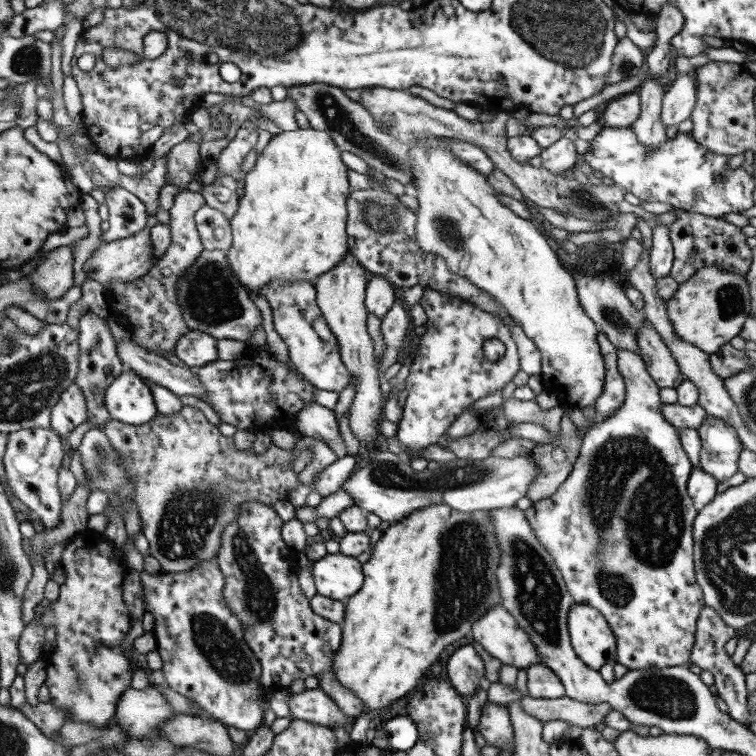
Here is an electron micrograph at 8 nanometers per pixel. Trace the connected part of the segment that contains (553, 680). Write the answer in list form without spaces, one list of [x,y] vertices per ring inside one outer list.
[[[544,662],[527,669],[528,694],[534,698],[562,698],[565,685],[558,673]]]

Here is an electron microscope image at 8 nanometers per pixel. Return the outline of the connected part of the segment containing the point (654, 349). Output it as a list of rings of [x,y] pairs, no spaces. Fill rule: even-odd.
[[[650,324],[638,329],[636,345],[646,363],[646,371],[660,388],[678,389],[685,377],[679,370],[675,357],[663,342],[658,331]]]

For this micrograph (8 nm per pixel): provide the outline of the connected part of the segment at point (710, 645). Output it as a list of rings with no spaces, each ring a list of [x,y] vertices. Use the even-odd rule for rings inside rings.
[[[704,605],[698,616],[695,630],[695,643],[690,655],[689,662],[700,667],[702,670],[709,670],[714,675],[716,686],[716,695],[726,703],[729,715],[747,727],[752,722],[752,714],[748,708],[748,690],[746,689],[746,673],[737,664],[734,664],[733,658],[728,655],[724,649],[725,643],[734,637],[735,628],[727,626],[715,610],[708,605]]]

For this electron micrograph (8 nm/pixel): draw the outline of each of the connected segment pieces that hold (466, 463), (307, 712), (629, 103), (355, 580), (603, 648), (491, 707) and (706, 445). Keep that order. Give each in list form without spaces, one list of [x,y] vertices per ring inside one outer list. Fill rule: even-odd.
[[[390,450],[380,451],[352,478],[348,478],[343,490],[351,494],[366,512],[377,514],[393,524],[404,520],[415,510],[440,503],[464,512],[514,507],[518,500],[529,496],[530,485],[534,485],[542,471],[534,450],[528,455],[513,458],[490,455],[486,460],[472,460],[458,457],[441,467],[436,472],[428,468],[418,472],[412,468],[410,461],[399,454]]]
[[[319,686],[316,689],[308,689],[306,692],[293,693],[289,700],[291,708],[292,719],[309,720],[316,724],[323,724],[330,728],[336,728],[336,726],[345,725],[349,721],[349,716],[341,709],[339,703],[337,703],[324,689]]]
[[[637,93],[620,95],[602,106],[599,106],[598,118],[606,127],[631,127],[639,117],[641,111],[641,98]]]
[[[342,552],[327,554],[312,568],[318,592],[336,600],[347,601],[365,585],[365,564]]]
[[[574,604],[570,611],[568,629],[573,649],[590,668],[599,671],[612,654],[617,654],[614,630],[593,606]]]
[[[488,700],[483,708],[480,726],[477,731],[501,750],[510,750],[512,746],[516,748],[515,724],[513,723],[511,710],[507,706]]]
[[[708,415],[697,431],[701,440],[698,466],[720,483],[734,476],[739,471],[738,459],[744,449],[736,429]]]

